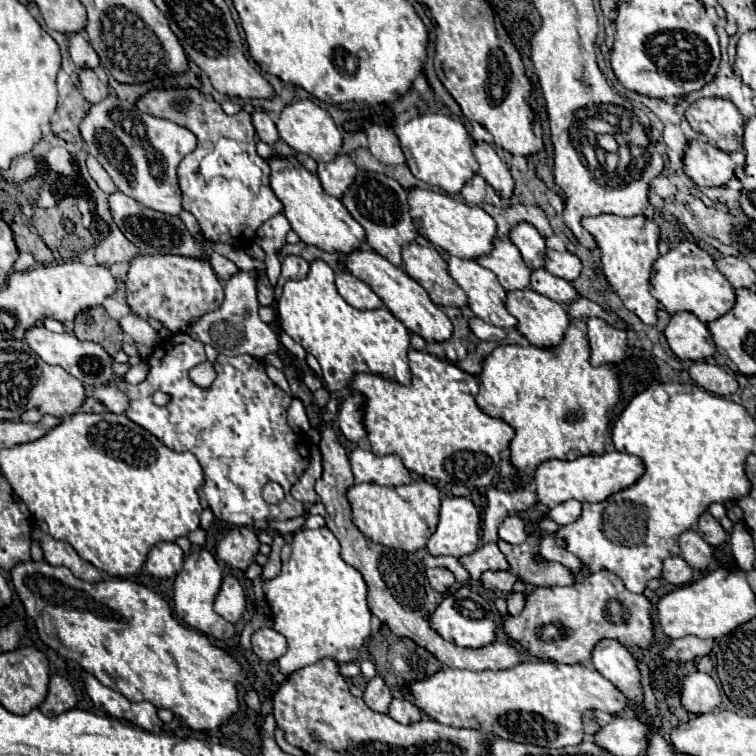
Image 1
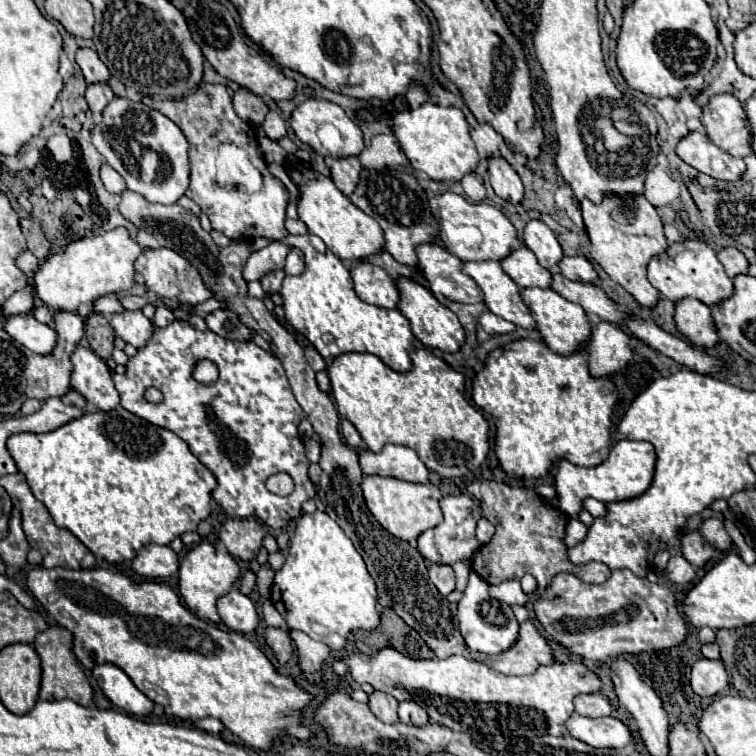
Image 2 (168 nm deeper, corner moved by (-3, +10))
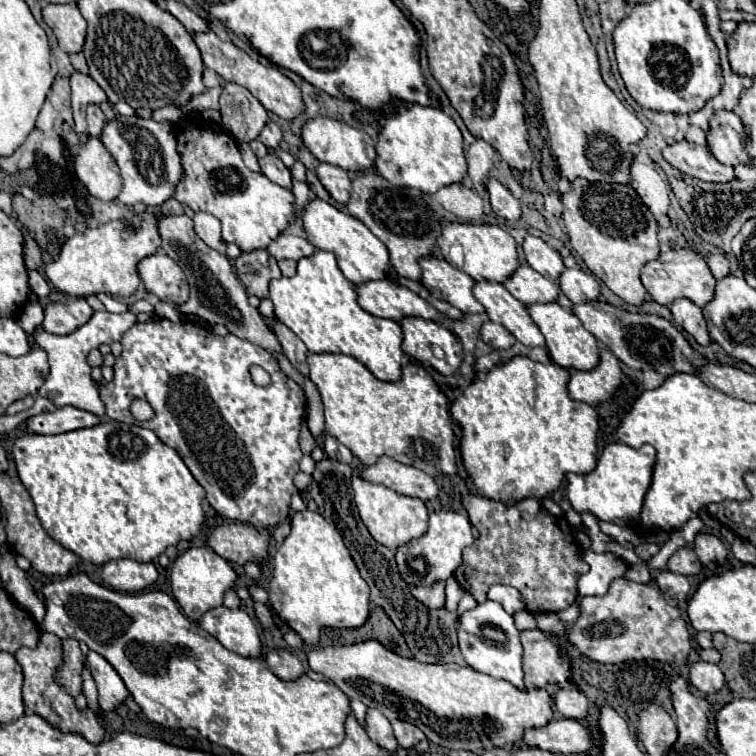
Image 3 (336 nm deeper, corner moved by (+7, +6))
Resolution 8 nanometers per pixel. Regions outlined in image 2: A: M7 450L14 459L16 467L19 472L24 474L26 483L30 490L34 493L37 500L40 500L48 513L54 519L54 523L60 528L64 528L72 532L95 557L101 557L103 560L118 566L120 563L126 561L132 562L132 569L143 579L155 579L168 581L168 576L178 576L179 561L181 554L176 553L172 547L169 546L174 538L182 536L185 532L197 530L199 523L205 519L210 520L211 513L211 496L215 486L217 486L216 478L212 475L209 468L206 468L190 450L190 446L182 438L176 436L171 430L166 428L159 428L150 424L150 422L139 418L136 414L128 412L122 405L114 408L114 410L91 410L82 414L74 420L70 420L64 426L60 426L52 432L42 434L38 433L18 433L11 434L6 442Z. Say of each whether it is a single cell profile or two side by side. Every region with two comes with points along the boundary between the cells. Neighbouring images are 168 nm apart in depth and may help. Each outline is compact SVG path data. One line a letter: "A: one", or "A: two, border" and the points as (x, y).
A: two, border (168, 545), (154, 541), (146, 543), (131, 561)

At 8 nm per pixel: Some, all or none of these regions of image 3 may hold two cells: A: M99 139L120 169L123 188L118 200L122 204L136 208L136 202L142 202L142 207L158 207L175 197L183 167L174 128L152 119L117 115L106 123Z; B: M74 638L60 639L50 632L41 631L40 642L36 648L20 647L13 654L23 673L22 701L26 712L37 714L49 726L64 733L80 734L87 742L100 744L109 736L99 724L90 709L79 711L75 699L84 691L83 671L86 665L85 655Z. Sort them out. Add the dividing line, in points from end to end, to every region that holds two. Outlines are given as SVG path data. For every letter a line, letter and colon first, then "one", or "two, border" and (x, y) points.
A: one
B: two, border (63, 639), (61, 642), (60, 662), (55, 667), (52, 676), (57, 685), (75, 698)

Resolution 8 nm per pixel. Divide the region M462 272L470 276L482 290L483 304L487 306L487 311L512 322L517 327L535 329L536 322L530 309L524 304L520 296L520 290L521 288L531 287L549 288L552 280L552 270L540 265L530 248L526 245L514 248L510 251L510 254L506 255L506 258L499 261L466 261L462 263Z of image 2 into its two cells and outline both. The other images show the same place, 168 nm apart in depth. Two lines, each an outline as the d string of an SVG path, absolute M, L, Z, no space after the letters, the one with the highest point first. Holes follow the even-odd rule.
M526 245L514 248L506 258L502 258L502 270L514 280L520 288L549 288L552 270L540 265L534 252Z
M466 261L462 263L462 272L482 290L487 311L517 327L535 329L536 322L520 296L521 288L502 270L500 261Z

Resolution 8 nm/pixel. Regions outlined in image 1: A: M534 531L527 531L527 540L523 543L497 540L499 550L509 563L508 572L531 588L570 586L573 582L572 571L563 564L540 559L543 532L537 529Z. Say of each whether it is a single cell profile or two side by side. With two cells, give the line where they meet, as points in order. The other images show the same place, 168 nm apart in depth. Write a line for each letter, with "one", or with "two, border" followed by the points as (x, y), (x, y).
A: one

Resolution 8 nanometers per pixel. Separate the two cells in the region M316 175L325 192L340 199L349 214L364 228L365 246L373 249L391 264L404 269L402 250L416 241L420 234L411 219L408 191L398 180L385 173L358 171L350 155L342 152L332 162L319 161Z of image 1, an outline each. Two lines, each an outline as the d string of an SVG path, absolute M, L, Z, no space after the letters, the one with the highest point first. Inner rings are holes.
M342 152L332 162L319 161L316 173L325 192L338 199L345 195L357 174L355 162Z
M358 171L356 178L340 200L349 214L364 228L365 246L373 249L391 264L404 269L402 250L416 241L420 234L411 219L408 191L398 180L385 173Z

